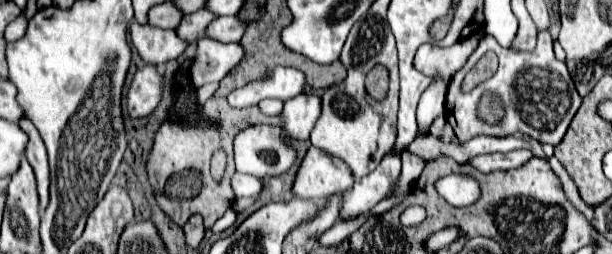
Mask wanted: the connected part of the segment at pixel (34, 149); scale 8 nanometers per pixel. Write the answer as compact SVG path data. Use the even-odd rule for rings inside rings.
M23 118L23 122L19 122L19 126L29 134L29 144L27 144L25 158L35 170L37 188L39 188L39 200L41 200L41 212L45 212L45 208L49 204L49 166L47 166L45 144L43 144L39 132L35 130L35 126L27 118Z

